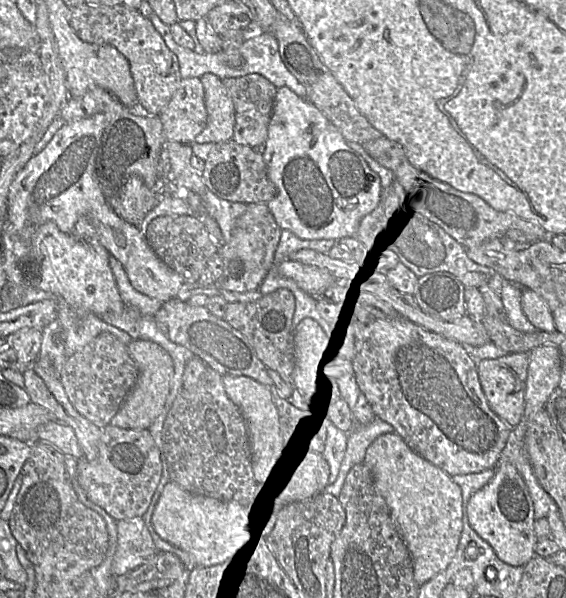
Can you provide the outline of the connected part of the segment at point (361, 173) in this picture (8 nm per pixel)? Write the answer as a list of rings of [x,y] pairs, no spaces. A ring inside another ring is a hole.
[[[288,87],[277,88],[273,112],[268,127],[268,136],[265,142],[264,161],[267,166],[268,177],[275,188],[274,197],[267,203],[280,228],[287,229],[297,237],[305,240],[332,239],[338,240],[343,237],[355,237],[360,221],[371,213],[380,202],[380,195],[383,189],[380,177],[368,166],[366,161],[356,151],[347,145],[347,140],[331,124],[331,122],[307,99],[299,97]]]

